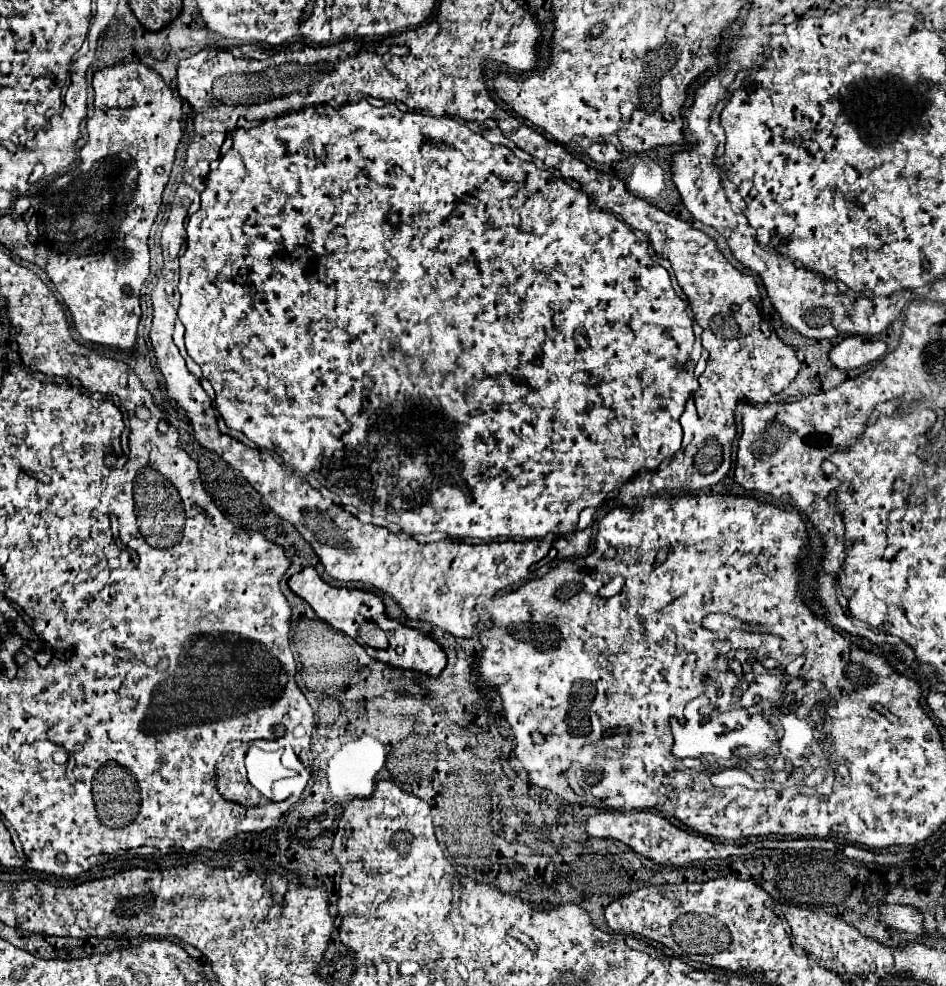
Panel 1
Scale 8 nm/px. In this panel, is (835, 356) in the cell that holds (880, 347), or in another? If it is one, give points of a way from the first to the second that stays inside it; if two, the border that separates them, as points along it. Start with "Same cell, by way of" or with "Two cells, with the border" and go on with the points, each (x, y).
Same cell, by way of (858, 346)

